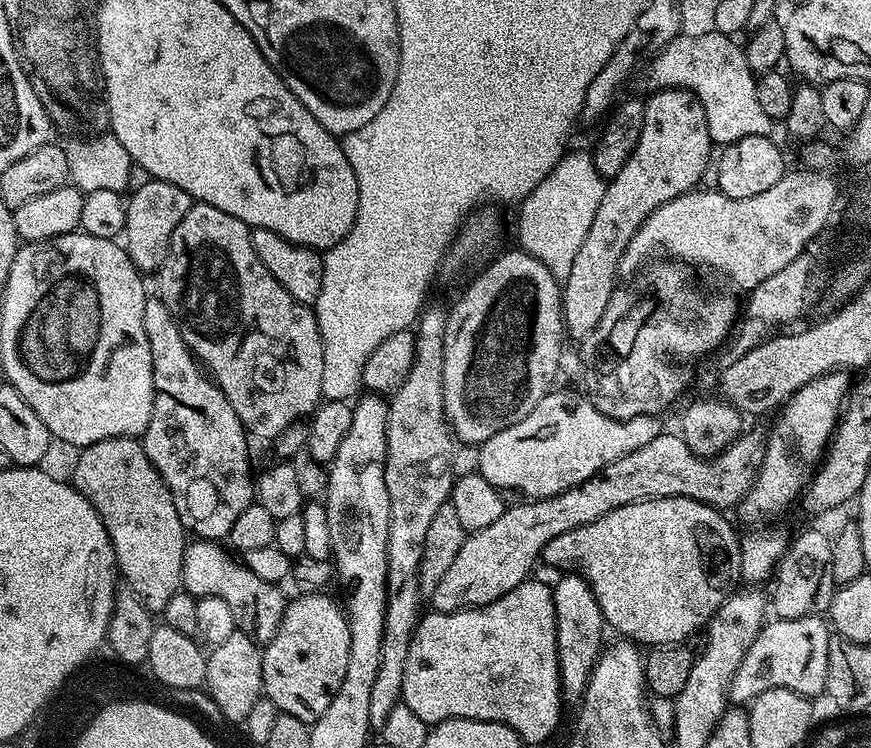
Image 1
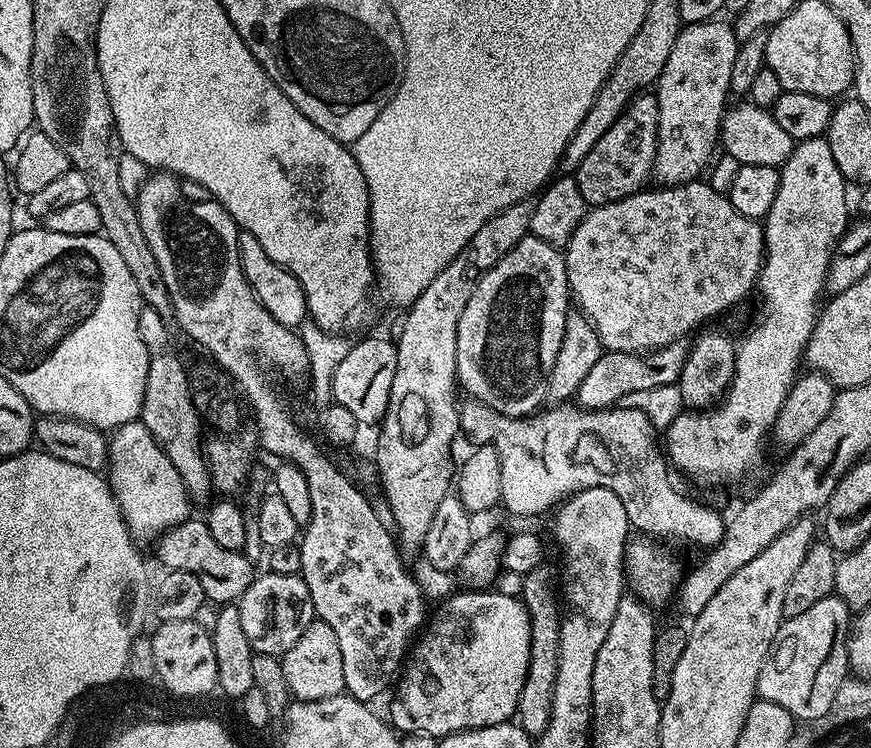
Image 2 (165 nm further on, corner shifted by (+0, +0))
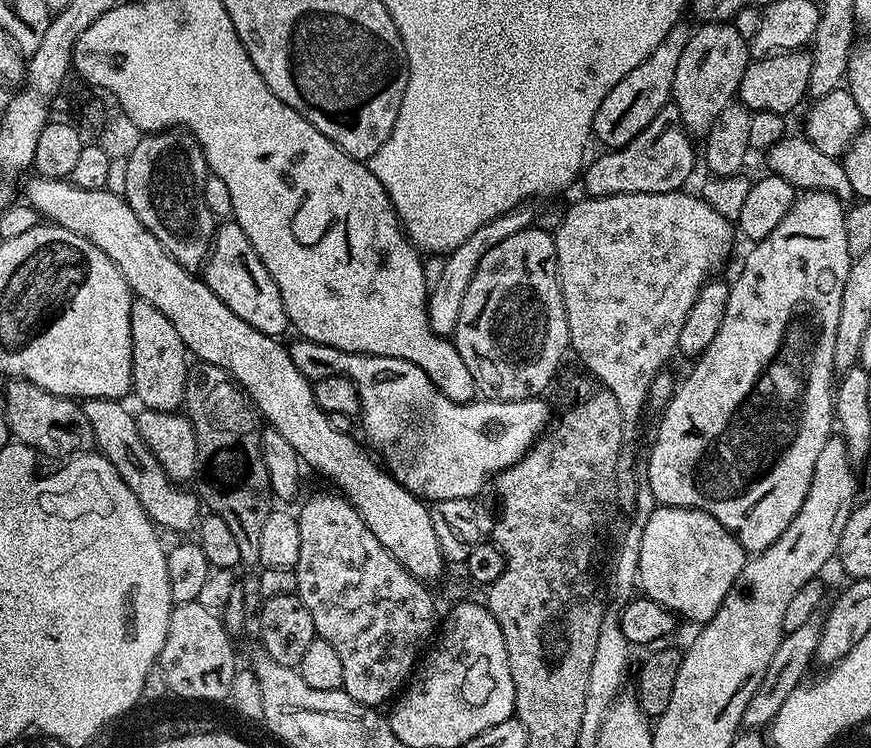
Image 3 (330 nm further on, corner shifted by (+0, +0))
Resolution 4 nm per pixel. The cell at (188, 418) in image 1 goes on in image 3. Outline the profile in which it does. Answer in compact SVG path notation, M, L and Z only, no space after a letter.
M136 300L130 310L130 338L132 339L132 390L131 395L141 400L141 405L159 412L175 412L184 404L186 378L190 367L190 353L185 348L182 338L178 338L178 330L170 323L170 318L162 314L162 310L150 306L150 302Z

